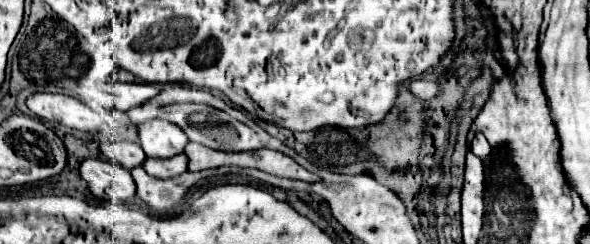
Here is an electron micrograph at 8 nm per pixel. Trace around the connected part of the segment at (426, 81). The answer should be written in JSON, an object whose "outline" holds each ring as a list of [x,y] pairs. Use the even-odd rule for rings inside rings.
{"outline":[[[423,78],[423,80],[415,80],[411,82],[411,92],[415,96],[419,96],[421,100],[431,100],[435,96],[439,96],[441,92],[441,84],[435,80],[435,78]]]}

